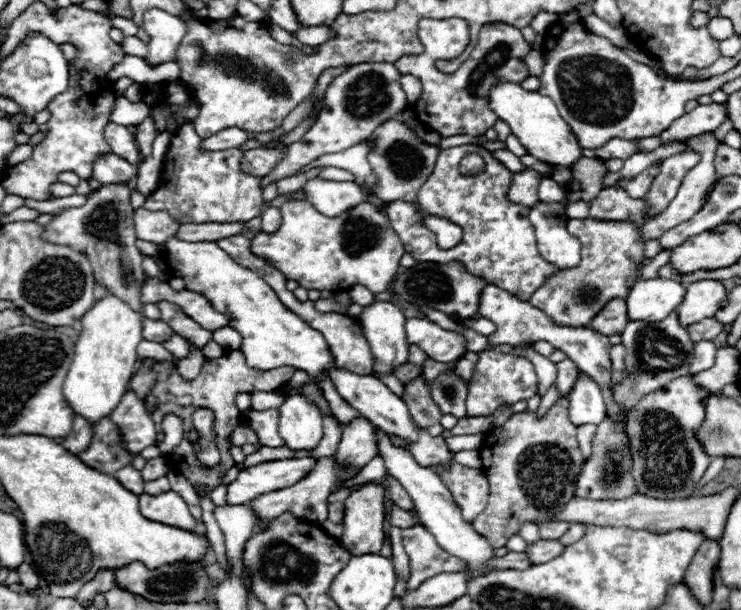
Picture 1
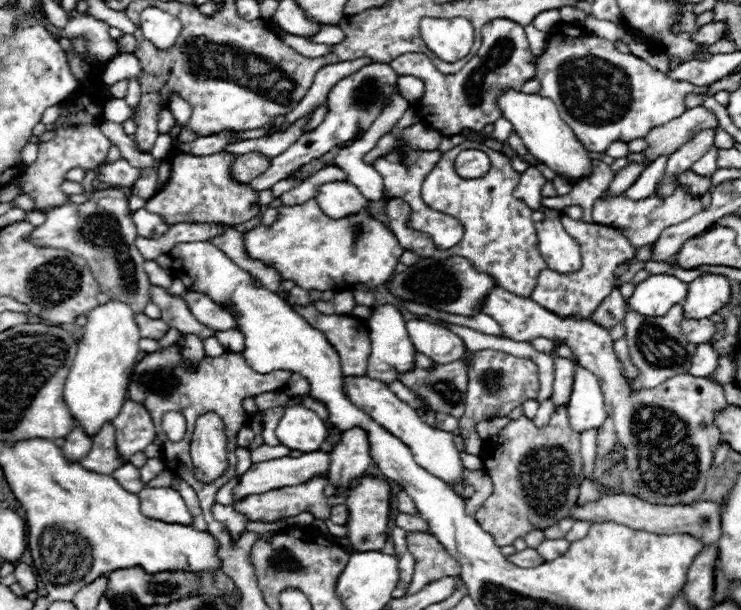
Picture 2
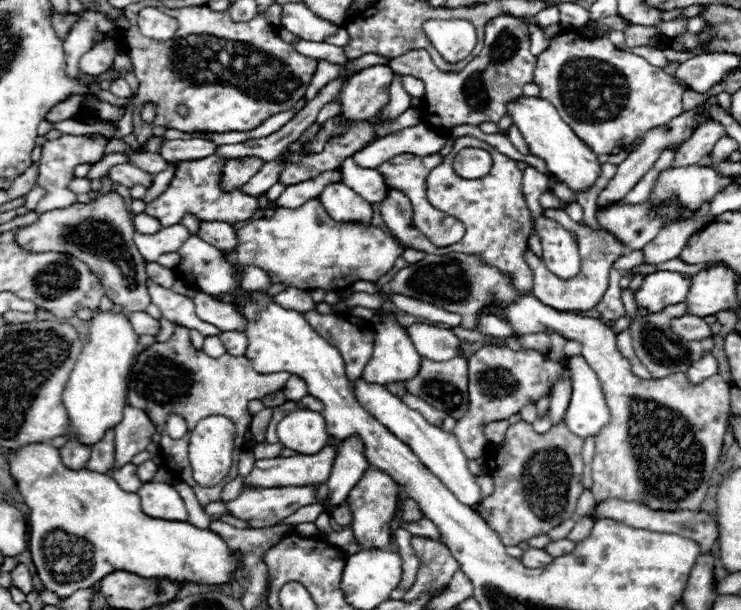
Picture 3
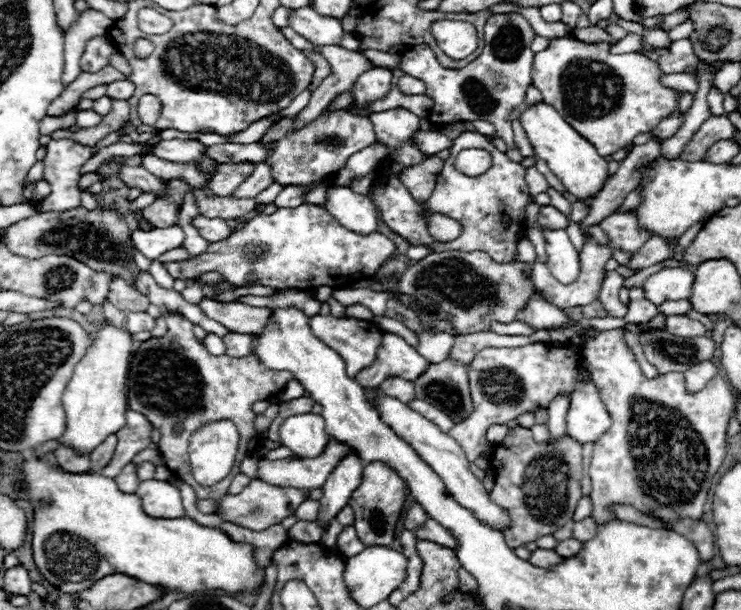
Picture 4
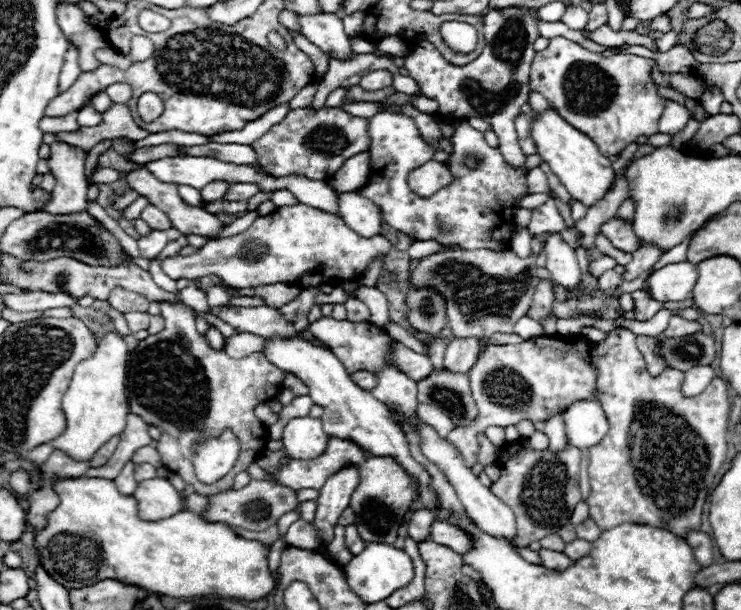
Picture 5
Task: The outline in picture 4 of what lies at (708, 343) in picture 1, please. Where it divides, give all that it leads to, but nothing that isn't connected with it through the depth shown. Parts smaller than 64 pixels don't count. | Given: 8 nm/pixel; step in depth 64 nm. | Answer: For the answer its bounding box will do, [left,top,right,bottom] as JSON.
[684,360,718,392]

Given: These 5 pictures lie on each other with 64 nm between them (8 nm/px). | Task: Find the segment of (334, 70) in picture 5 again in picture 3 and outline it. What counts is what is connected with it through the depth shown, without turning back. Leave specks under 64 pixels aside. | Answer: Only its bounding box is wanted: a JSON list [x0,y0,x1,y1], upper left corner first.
[216,40,348,160]

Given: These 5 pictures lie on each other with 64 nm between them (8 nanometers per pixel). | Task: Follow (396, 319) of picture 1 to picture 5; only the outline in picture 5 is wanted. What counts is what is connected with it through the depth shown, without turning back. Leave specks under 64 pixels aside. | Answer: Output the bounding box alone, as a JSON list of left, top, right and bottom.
[352,342,432,390]

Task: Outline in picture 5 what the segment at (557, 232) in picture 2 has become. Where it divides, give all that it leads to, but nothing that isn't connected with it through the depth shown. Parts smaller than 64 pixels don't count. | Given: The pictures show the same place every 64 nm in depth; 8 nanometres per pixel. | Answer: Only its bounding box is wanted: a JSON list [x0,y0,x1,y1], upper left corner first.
[546,234,580,286]

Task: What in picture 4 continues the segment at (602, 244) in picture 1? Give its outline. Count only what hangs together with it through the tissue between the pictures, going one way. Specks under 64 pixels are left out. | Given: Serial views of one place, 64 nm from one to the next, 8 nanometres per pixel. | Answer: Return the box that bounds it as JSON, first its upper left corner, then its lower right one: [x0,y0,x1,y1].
[517,206,612,306]

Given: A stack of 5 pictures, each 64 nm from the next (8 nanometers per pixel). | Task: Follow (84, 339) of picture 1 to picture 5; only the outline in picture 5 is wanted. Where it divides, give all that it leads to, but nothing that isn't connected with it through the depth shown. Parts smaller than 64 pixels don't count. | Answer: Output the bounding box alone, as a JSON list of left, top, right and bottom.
[50,332,130,460]

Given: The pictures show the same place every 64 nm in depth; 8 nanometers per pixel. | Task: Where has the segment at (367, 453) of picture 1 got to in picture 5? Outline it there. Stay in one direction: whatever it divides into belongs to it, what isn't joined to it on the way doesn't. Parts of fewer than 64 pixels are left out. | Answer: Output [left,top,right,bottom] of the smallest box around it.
[312,464,360,542]

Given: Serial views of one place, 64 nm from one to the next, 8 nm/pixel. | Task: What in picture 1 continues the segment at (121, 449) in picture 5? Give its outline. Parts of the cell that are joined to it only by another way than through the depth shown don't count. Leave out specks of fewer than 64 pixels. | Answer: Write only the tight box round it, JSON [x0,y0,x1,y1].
[112,390,156,454]

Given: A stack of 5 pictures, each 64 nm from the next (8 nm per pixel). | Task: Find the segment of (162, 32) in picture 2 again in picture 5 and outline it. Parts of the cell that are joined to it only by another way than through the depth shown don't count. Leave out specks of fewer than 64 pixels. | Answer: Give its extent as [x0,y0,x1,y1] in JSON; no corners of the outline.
[138,10,170,32]

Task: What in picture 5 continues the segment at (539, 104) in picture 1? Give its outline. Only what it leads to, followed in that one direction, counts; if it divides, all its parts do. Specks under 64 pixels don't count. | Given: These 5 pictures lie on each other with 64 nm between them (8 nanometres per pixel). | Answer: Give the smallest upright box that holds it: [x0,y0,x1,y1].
[532,110,616,206]

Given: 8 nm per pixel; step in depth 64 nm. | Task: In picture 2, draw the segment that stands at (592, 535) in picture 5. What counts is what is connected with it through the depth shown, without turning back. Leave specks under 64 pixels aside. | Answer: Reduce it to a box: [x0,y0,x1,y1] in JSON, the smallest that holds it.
[564,520,590,542]

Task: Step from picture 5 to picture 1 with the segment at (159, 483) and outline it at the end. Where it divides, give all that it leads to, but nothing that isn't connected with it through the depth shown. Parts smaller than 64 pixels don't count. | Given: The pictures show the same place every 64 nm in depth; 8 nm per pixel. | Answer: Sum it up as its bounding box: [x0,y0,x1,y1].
[140,492,196,530]

